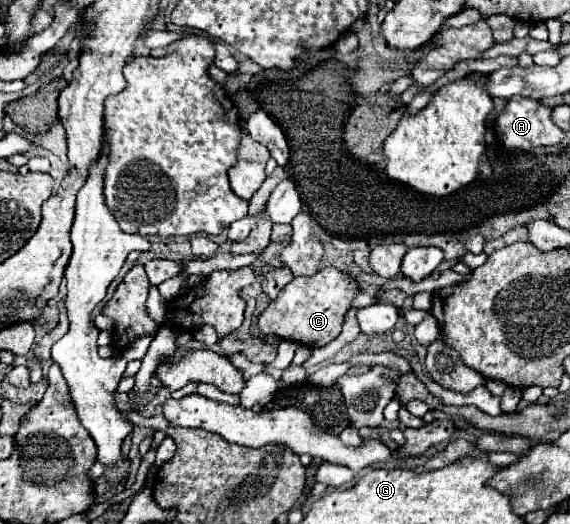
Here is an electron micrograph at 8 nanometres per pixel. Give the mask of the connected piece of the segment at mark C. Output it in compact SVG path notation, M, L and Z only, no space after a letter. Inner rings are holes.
M323 268L315 276L297 276L259 316L257 328L261 330L261 334L273 334L285 340L301 342L309 348L325 346L341 334L345 314L359 292L359 284L349 274L337 268Z

